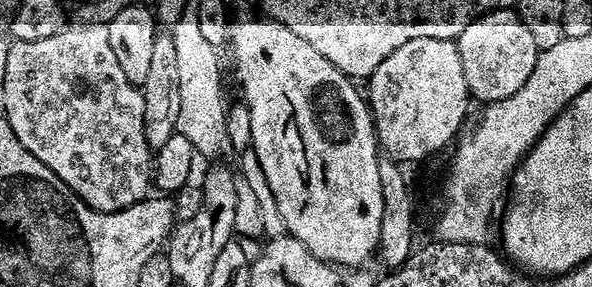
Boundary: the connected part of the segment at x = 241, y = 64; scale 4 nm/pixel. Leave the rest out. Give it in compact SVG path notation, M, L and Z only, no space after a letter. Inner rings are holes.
M259 19L260 21L244 21L240 26L233 28L230 33L230 50L236 56L236 73L244 84L244 97L250 120L253 124L253 141L251 148L258 155L258 163L262 163L262 171L266 171L266 183L270 183L270 191L274 191L274 199L278 203L278 211L284 220L284 228L289 234L302 242L320 261L326 261L329 265L341 267L364 267L368 260L377 256L380 248L380 236L382 235L382 213L384 200L382 199L382 175L380 163L382 150L376 135L376 122L373 118L369 102L355 89L353 78L338 71L326 55L318 55L310 43L302 35L294 35L282 23Z

